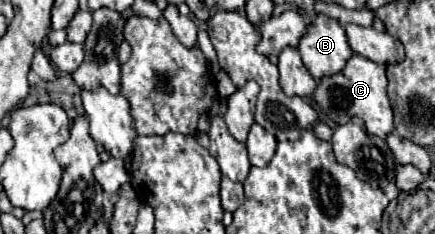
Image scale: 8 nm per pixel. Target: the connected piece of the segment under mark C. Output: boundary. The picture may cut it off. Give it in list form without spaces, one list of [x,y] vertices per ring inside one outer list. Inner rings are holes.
[[[352,55],[346,61],[346,67],[342,71],[322,77],[318,81],[312,101],[314,101],[316,109],[324,117],[334,121],[336,125],[348,123],[350,117],[360,117],[364,121],[368,133],[384,139],[388,133],[394,131],[394,113],[392,113],[392,105],[386,95],[386,85],[388,85],[388,81],[386,81],[386,67],[384,65],[378,65],[362,55]]]

